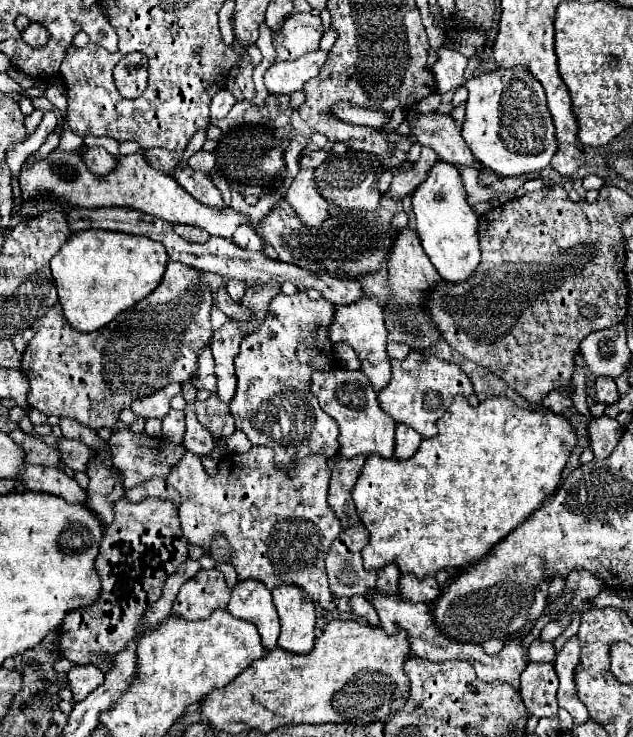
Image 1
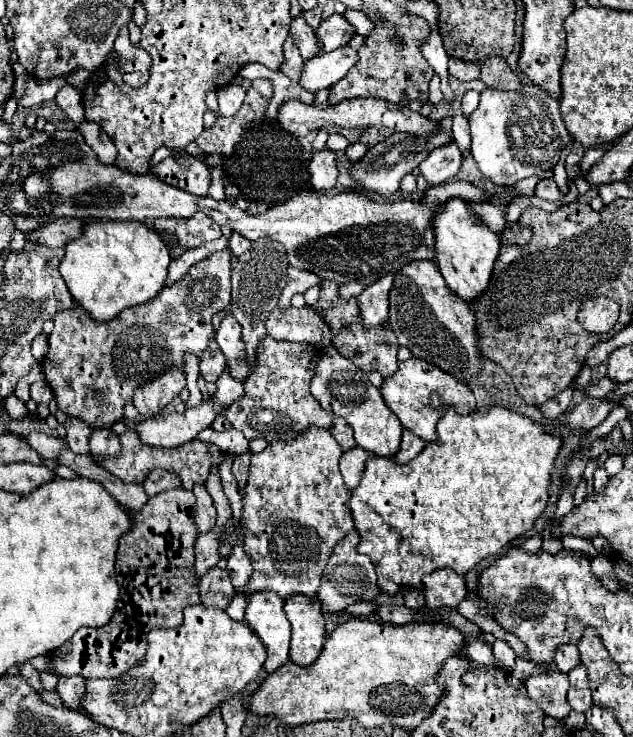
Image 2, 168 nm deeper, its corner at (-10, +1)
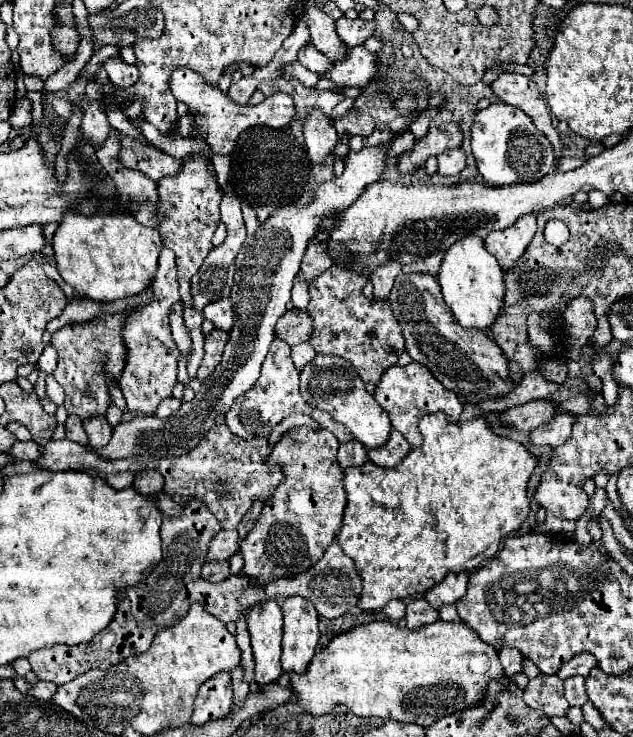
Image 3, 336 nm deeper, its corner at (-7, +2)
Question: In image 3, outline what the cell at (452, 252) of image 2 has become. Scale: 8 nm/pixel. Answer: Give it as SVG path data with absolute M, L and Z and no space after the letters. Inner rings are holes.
M469 235L465 239L459 239L453 243L441 263L441 269L437 273L437 281L443 289L445 303L453 311L455 319L463 327L473 329L487 329L495 317L499 315L501 303L503 303L503 269L499 267L497 259L483 247L483 239Z

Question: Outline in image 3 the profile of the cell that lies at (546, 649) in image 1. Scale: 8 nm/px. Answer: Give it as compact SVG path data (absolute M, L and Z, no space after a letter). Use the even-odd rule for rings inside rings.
M581 653L581 655L575 655L573 659L569 659L569 663L563 663L557 675L559 675L561 679L573 677L573 675L583 675L583 677L587 677L589 671L591 671L595 665L597 665L597 661L593 659L593 655Z

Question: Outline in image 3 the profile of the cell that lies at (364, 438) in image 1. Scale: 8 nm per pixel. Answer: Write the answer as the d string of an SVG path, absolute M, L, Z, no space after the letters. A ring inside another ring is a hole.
M317 355L301 371L301 395L311 407L329 411L331 417L343 423L353 433L353 437L367 449L383 447L389 441L391 421L387 413L377 405L373 395L367 393L365 383L349 361L335 355Z

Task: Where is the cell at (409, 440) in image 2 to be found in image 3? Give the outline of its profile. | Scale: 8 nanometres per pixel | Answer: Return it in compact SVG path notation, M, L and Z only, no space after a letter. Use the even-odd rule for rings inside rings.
M391 431L391 439L381 449L371 449L369 459L381 467L393 467L401 463L401 459L411 451L411 445L399 431Z

